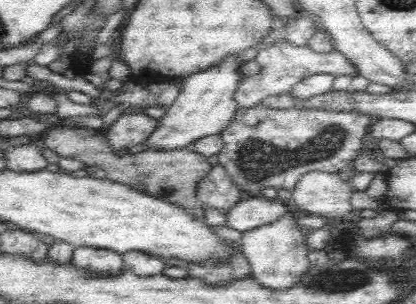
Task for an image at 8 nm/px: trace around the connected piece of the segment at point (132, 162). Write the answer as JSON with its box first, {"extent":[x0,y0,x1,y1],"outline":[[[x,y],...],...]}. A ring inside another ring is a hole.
{"extent":[39,127,212,211],"outline":[[[53,127],[39,143],[41,147],[53,149],[60,157],[72,157],[88,166],[103,169],[105,179],[111,182],[126,184],[129,188],[177,204],[189,211],[198,205],[195,190],[198,189],[201,177],[205,177],[212,166],[204,155],[199,155],[189,147],[175,147],[175,149],[163,147],[157,150],[147,148],[146,151],[119,156],[107,145],[105,135],[97,135],[97,131],[85,128]]]}

